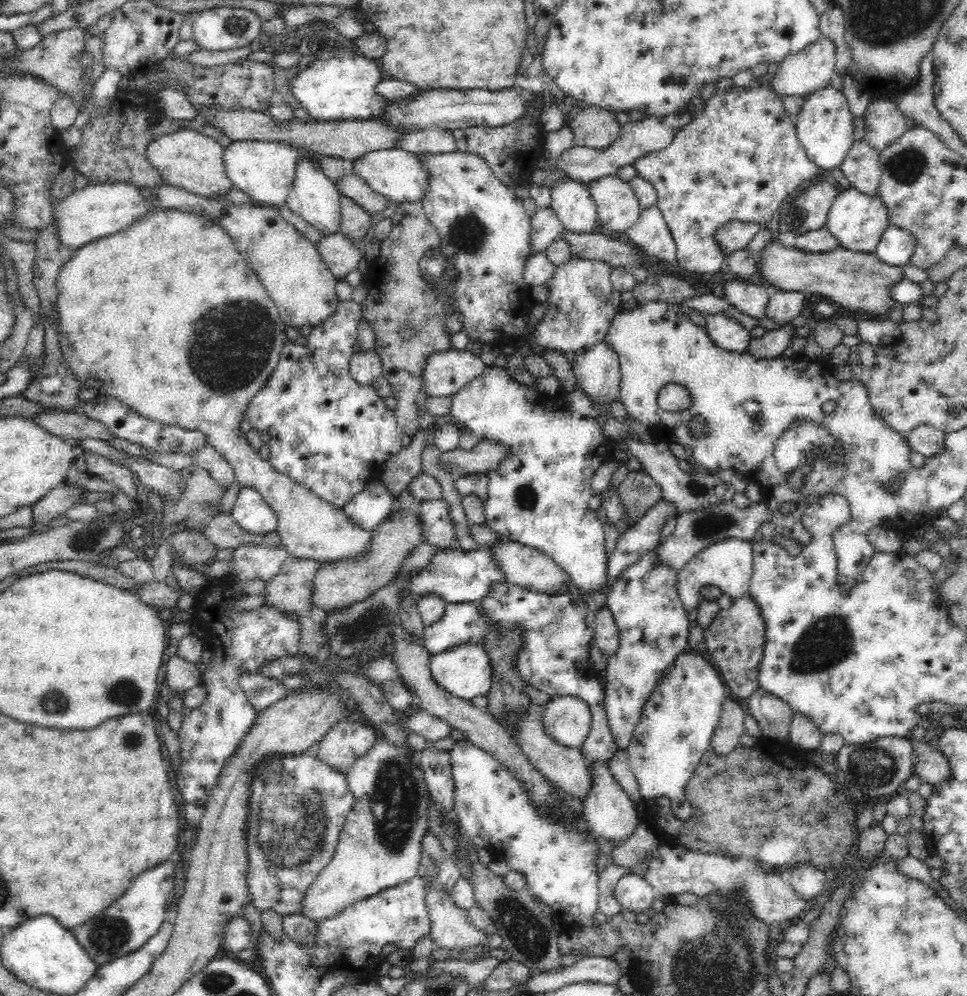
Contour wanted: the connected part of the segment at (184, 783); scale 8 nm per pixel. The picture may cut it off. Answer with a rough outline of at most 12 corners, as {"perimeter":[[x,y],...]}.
{"perimeter":[[284,545],[237,546],[195,597],[210,668],[183,716],[176,786],[205,808],[260,713],[240,678],[301,653],[302,623],[266,604]]}

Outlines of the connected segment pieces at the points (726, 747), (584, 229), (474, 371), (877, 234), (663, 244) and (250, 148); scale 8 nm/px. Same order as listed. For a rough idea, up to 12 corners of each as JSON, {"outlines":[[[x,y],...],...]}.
{"outlines":[[[732,698],[723,702],[709,744],[724,758],[739,745],[744,714]],[[586,184],[551,190],[551,207],[567,232],[598,230]],[[479,352],[428,358],[428,397],[453,396],[492,366]],[[848,187],[826,225],[842,248],[875,253],[889,209]],[[658,206],[642,209],[626,232],[632,244],[677,262],[672,234]],[[238,141],[224,173],[253,205],[279,211],[300,147]]]}

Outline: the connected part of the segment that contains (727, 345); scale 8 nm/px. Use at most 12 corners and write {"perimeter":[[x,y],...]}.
{"perimeter":[[723,314],[705,317],[703,327],[716,348],[747,352],[751,338]]}

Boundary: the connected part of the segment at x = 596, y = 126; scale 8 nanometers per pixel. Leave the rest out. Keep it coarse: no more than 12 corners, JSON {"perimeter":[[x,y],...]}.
{"perimeter":[[580,105],[574,145],[606,148],[621,129],[614,111]]}

